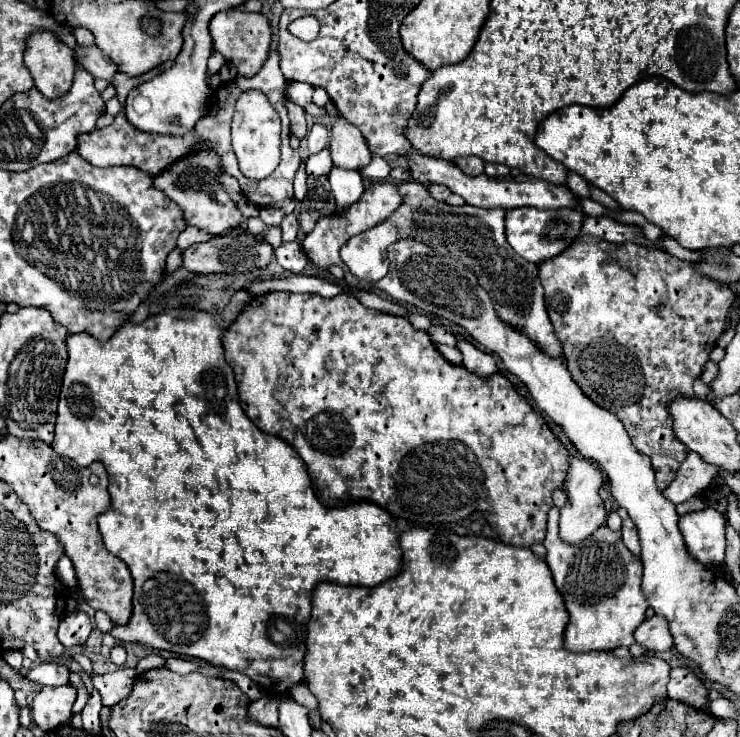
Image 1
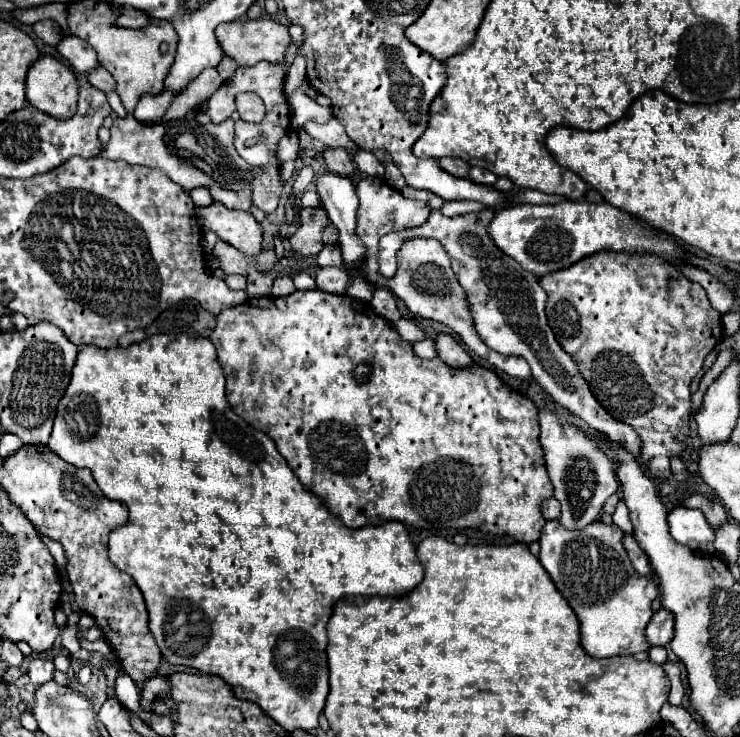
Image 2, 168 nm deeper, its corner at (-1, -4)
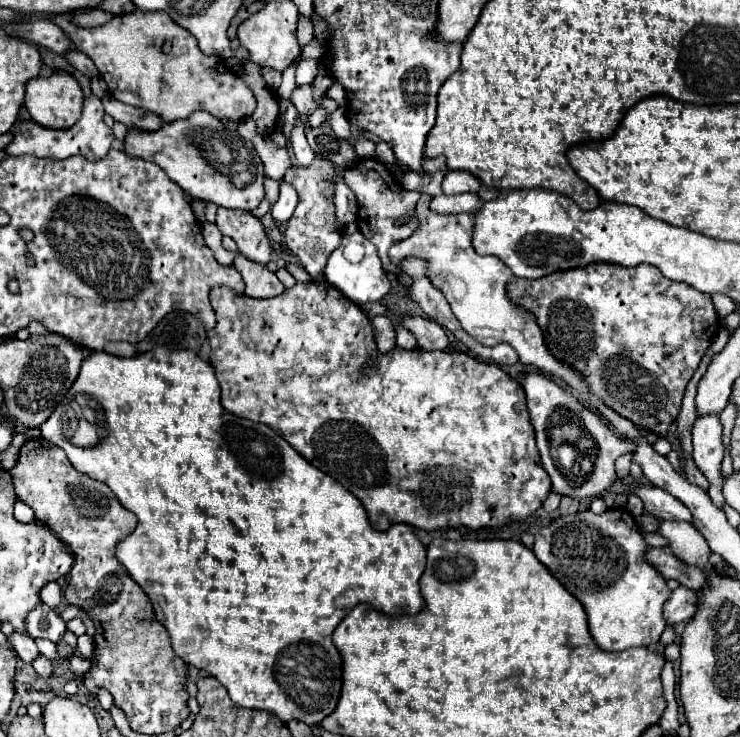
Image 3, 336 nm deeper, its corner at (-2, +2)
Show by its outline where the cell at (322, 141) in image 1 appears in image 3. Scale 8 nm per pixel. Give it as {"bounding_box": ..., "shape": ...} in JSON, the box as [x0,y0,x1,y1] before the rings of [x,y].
{"bounding_box":[271,180,297,222],"shape":[[[281,180],[279,184],[281,184],[281,194],[279,194],[279,200],[275,202],[275,206],[271,208],[271,214],[275,220],[285,222],[285,220],[289,220],[289,216],[293,214],[295,206],[297,206],[297,192],[291,184],[285,184],[285,180]]]}

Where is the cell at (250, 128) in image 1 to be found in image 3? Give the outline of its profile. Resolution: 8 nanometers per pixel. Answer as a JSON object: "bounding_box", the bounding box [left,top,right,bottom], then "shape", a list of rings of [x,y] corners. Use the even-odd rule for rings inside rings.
{"bounding_box":[53,10,257,122],"shape":[[[135,10],[97,28],[73,24],[73,14],[57,14],[53,22],[71,36],[77,50],[95,62],[113,98],[155,112],[163,122],[187,118],[195,110],[209,110],[215,118],[241,120],[251,116],[257,106],[249,86],[241,80],[235,84],[235,74],[225,68],[223,60],[201,54],[197,40],[165,12]],[[165,42],[171,44],[169,52],[163,52]]]}

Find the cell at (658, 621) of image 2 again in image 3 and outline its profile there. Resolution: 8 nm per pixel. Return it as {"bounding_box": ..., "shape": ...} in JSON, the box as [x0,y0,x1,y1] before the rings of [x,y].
{"bounding_box":[663,586,697,626],"shape":[[[679,586],[677,590],[673,590],[671,598],[665,602],[665,608],[663,608],[665,624],[667,626],[677,626],[677,624],[687,622],[689,618],[693,618],[695,604],[697,604],[695,592],[689,590],[689,588]]]}

